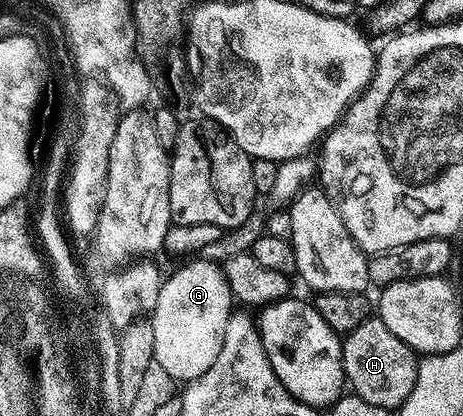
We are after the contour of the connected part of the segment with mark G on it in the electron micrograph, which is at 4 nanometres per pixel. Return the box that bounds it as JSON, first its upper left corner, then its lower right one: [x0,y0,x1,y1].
[150,259,232,383]

